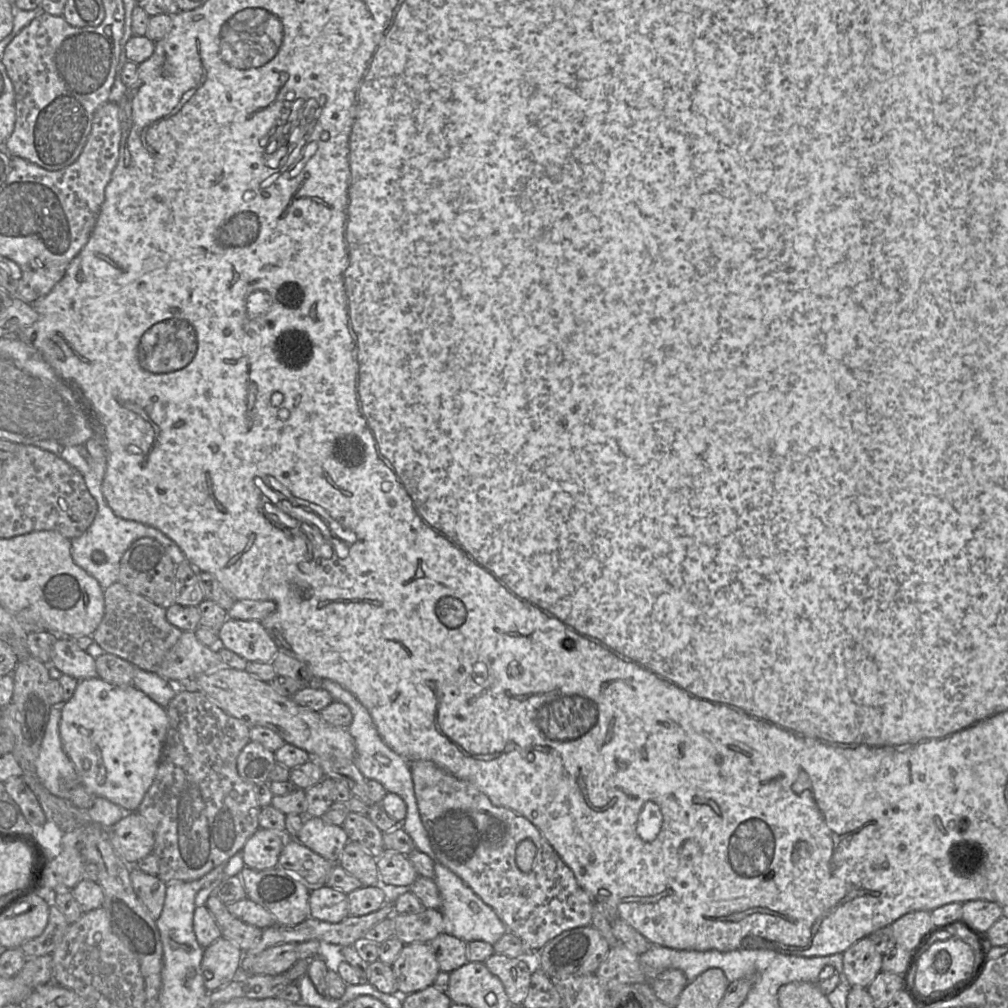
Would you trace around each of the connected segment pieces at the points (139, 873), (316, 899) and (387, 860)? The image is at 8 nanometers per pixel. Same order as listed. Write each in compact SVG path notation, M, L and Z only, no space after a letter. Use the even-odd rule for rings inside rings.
M136 866L130 867L130 879L136 895L149 910L152 918L157 920L164 906L167 883L157 875L147 874Z
M326 885L311 888L309 907L310 917L323 922L338 923L350 915L347 894Z
M385 851L377 858L379 882L393 890L409 890L419 874L409 858L395 851Z

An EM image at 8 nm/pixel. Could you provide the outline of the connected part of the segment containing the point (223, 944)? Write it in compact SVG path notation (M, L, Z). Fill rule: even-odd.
M223 936L204 948L201 971L206 990L216 991L234 980L239 975L243 955L236 944Z

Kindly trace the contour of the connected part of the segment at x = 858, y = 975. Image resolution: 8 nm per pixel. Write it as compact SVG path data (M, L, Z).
M862 938L843 953L843 980L850 986L867 988L882 971L882 960L873 942Z

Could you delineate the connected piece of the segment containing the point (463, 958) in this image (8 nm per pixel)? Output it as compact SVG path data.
M442 933L429 944L442 972L451 973L469 963L467 959L468 943L450 934Z

